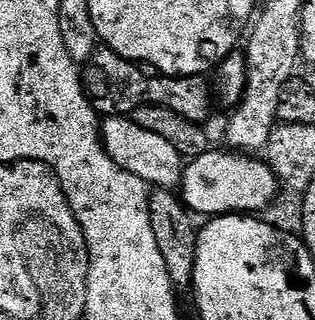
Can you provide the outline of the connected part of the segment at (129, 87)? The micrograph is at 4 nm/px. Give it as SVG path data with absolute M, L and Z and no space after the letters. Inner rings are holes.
M99 48L94 51L89 62L84 66L84 90L93 107L99 112L114 116L119 112L133 112L140 106L150 103L158 104L166 98L174 98L178 94L176 109L180 116L184 116L190 122L205 123L205 118L210 114L210 94L212 98L212 86L206 83L205 77L175 79L170 76L154 79L145 78L141 65L127 62L114 50ZM174 85L178 85L178 90ZM162 94L166 98L162 98Z

